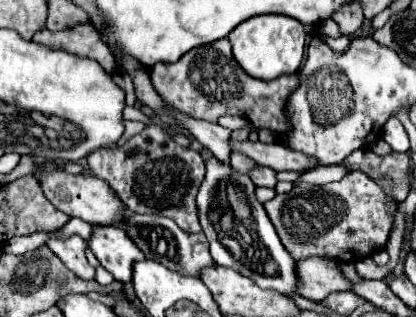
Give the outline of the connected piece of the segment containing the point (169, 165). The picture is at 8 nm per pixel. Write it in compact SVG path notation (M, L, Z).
M157 123L147 125L123 147L103 147L89 157L91 173L107 181L117 197L135 213L155 213L171 217L183 231L201 233L197 217L197 189L205 179L205 163L193 149L181 147Z

